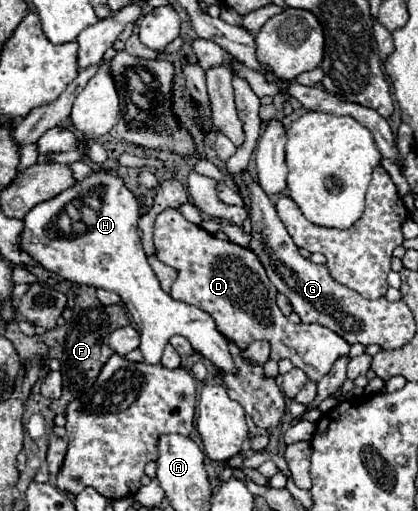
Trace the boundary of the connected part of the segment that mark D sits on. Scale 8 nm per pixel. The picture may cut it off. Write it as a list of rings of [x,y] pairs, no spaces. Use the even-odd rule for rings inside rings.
[[[166,209],[156,217],[154,245],[156,245],[156,257],[162,263],[166,263],[178,271],[178,279],[174,281],[170,295],[176,301],[184,301],[184,303],[194,305],[194,307],[206,311],[208,315],[212,315],[216,329],[222,335],[226,335],[228,339],[232,339],[236,345],[242,345],[242,349],[246,349],[252,341],[266,339],[266,341],[270,341],[270,359],[280,361],[280,359],[288,357],[298,369],[302,369],[308,375],[310,381],[320,381],[332,369],[332,365],[338,357],[348,355],[350,345],[340,335],[330,331],[328,327],[304,325],[304,323],[294,325],[282,315],[282,311],[276,305],[276,287],[266,277],[266,271],[264,271],[258,255],[254,251],[250,251],[248,247],[240,247],[232,241],[222,241],[222,239],[210,235],[202,227],[186,221],[176,209]]]

